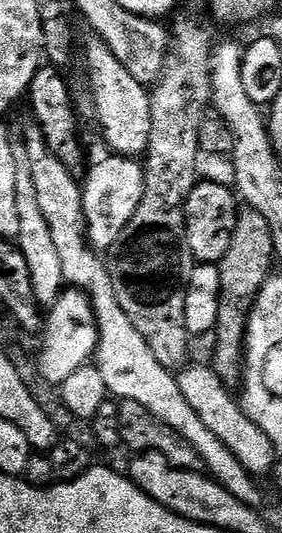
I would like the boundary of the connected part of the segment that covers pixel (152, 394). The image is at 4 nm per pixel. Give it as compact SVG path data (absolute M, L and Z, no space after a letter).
M32 124L22 138L26 148L26 156L30 160L30 172L34 175L34 188L38 191L38 204L50 224L50 236L58 247L58 257L62 259L62 276L69 287L81 290L90 300L94 308L94 316L98 324L98 344L94 365L102 372L102 380L106 380L109 395L115 399L134 400L142 404L162 420L168 427L174 428L198 452L200 461L207 473L215 478L217 484L226 488L234 500L242 500L242 504L263 507L264 494L256 487L257 479L242 466L238 456L234 456L226 444L218 440L209 428L198 418L193 408L186 402L182 394L177 375L162 364L158 364L158 356L146 344L146 336L130 324L130 316L122 312L122 304L118 304L118 296L114 292L114 280L108 271L107 261L88 244L88 225L84 223L84 191L81 183L76 182L77 175L50 152L39 126Z

